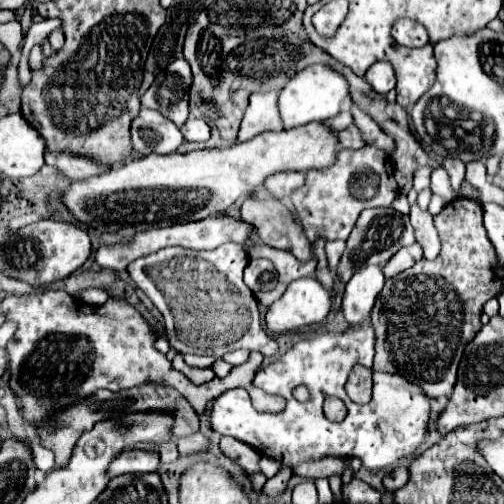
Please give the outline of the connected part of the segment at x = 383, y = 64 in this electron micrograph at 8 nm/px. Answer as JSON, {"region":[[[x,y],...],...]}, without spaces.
{"region":[[[380,61],[374,63],[368,71],[366,71],[366,81],[372,85],[372,89],[376,93],[388,93],[390,89],[396,87],[396,75],[392,71],[392,65],[388,61]]]}

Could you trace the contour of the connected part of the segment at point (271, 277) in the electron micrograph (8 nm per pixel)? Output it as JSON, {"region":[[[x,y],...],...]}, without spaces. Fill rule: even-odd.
{"region":[[[250,259],[248,267],[244,269],[244,283],[254,291],[272,291],[276,287],[278,273],[274,263],[268,259]]]}

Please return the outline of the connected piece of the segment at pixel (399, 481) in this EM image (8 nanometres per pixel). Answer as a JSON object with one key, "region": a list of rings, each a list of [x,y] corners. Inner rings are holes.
{"region":[[[398,467],[398,469],[394,469],[390,475],[384,477],[384,487],[386,487],[388,491],[396,491],[396,489],[404,487],[406,481],[408,481],[406,471],[408,471],[406,467]]]}

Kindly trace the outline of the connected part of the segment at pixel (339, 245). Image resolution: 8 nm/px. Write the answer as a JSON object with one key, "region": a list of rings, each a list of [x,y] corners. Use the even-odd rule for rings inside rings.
{"region":[[[332,241],[332,243],[326,243],[326,255],[328,255],[328,265],[330,265],[330,271],[334,273],[338,263],[340,263],[340,255],[344,253],[346,249],[346,243],[344,241]]]}

